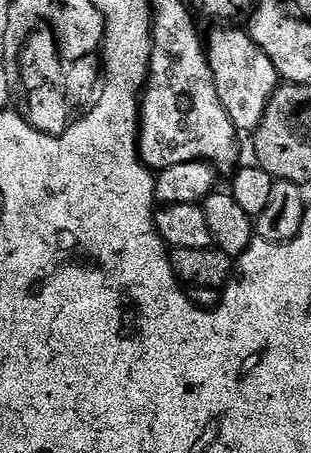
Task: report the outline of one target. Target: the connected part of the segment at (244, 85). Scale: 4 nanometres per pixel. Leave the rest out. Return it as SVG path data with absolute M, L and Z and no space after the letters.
M216 26L212 33L206 36L206 51L208 64L212 67L214 86L218 90L218 98L231 118L237 133L255 133L260 117L269 98L276 93L281 83L280 75L274 70L274 62L266 58L266 54L252 41L247 31L232 26Z

